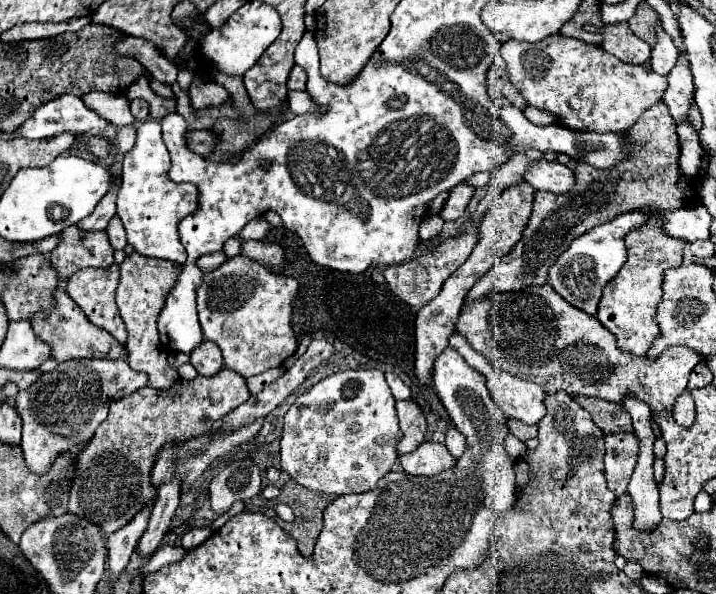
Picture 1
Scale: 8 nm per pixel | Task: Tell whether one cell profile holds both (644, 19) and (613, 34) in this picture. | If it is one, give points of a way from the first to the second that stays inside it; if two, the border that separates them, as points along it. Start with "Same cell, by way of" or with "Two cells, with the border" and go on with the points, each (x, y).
Two cells, with the border (628, 23), (630, 29), (634, 32), (634, 35), (646, 41), (648, 45), (651, 45), (651, 48)

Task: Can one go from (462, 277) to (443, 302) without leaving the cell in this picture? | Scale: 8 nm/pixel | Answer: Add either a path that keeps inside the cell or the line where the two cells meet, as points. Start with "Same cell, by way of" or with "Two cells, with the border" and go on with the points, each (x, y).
Same cell, by way of (454, 290)

